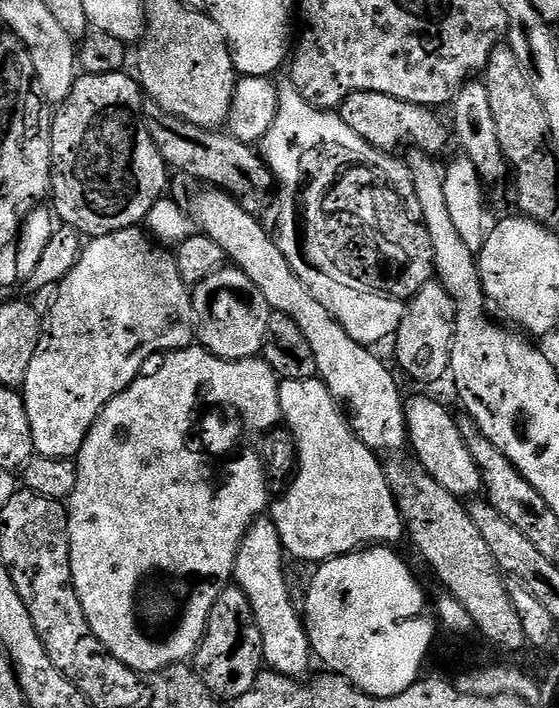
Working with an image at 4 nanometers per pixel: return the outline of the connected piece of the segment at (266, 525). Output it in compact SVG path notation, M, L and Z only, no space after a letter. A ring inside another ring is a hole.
M270 518L253 522L250 530L242 538L238 548L238 558L234 566L234 584L250 598L258 630L262 634L262 650L265 665L271 670L299 679L312 663L312 644L308 641L308 630L304 626L301 609L292 601L288 589L288 576L284 573L286 553L282 538L278 536L278 526Z

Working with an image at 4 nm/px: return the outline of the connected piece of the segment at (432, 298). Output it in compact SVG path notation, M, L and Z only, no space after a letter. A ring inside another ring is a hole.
M430 282L415 293L412 304L407 305L400 329L396 331L394 345L400 364L416 380L428 384L449 375L452 367L452 350L456 342L456 307L439 282Z

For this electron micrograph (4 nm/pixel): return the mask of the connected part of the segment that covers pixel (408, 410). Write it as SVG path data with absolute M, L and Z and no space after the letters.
M416 396L407 401L404 409L404 419L408 422L410 446L413 447L415 459L438 482L438 486L450 490L450 494L461 498L472 498L484 487L484 479L480 477L478 466L466 446L460 433L457 417L448 413L444 404L431 400L428 396Z

